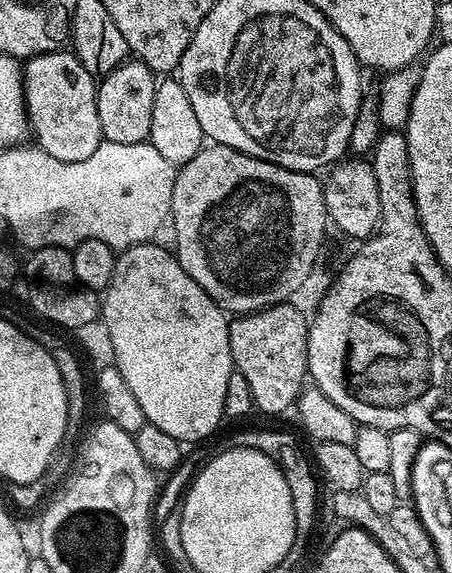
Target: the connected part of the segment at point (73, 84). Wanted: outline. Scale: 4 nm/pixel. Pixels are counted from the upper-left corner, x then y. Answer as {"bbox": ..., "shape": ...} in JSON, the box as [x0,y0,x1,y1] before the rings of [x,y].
{"bbox":[23,50,102,162],"shape":[[[58,50],[30,56],[23,64],[25,77],[25,113],[29,116],[29,127],[35,144],[64,162],[80,162],[91,156],[102,142],[97,105],[98,81],[79,62],[72,50]]]}

